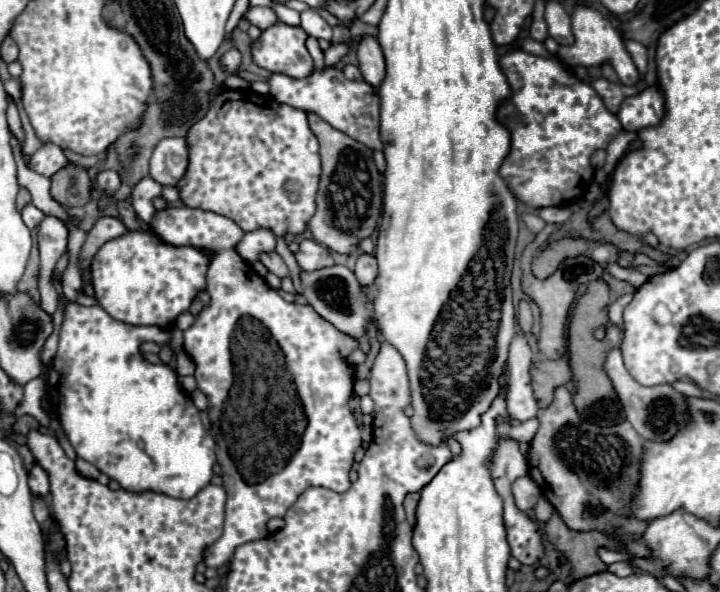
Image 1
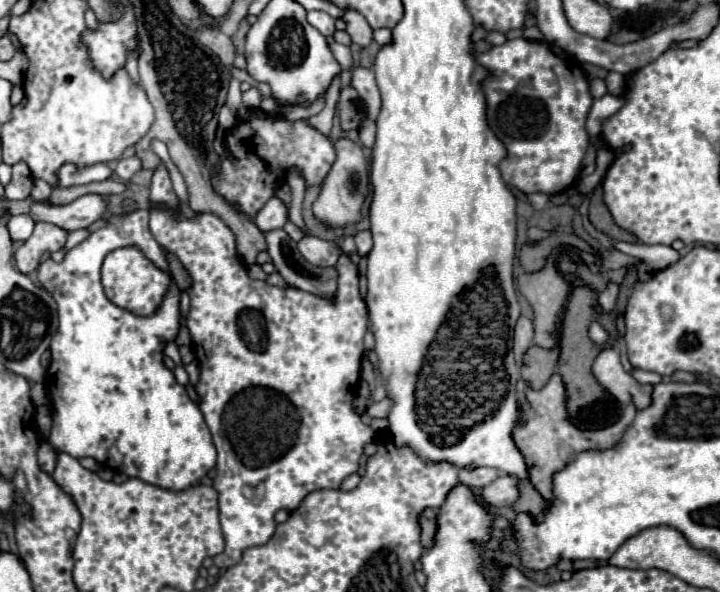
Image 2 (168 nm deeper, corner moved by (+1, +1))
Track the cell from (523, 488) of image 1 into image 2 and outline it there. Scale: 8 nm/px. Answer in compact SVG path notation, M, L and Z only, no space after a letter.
M511 474L499 476L495 482L483 488L481 498L485 504L491 508L501 508L501 506L513 506L519 500L519 480Z

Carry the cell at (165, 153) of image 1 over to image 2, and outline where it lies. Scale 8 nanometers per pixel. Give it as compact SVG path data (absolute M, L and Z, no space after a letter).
M159 164L153 170L153 178L151 178L151 200L155 204L177 208L177 196L175 196L173 188L171 188L169 170L167 170L165 164Z

